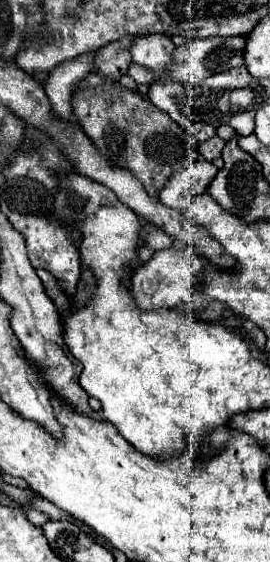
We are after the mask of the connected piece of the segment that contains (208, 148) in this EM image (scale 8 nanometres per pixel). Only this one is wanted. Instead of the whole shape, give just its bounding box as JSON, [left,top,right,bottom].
[199,136,225,162]

